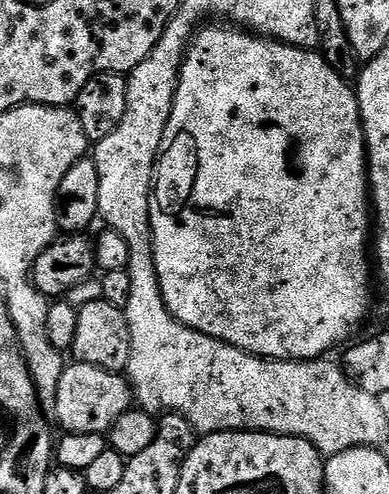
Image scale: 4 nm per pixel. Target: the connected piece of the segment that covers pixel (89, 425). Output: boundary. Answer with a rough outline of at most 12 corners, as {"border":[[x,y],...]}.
{"border":[[64,366],[53,418],[107,435],[132,410],[122,374]]}

